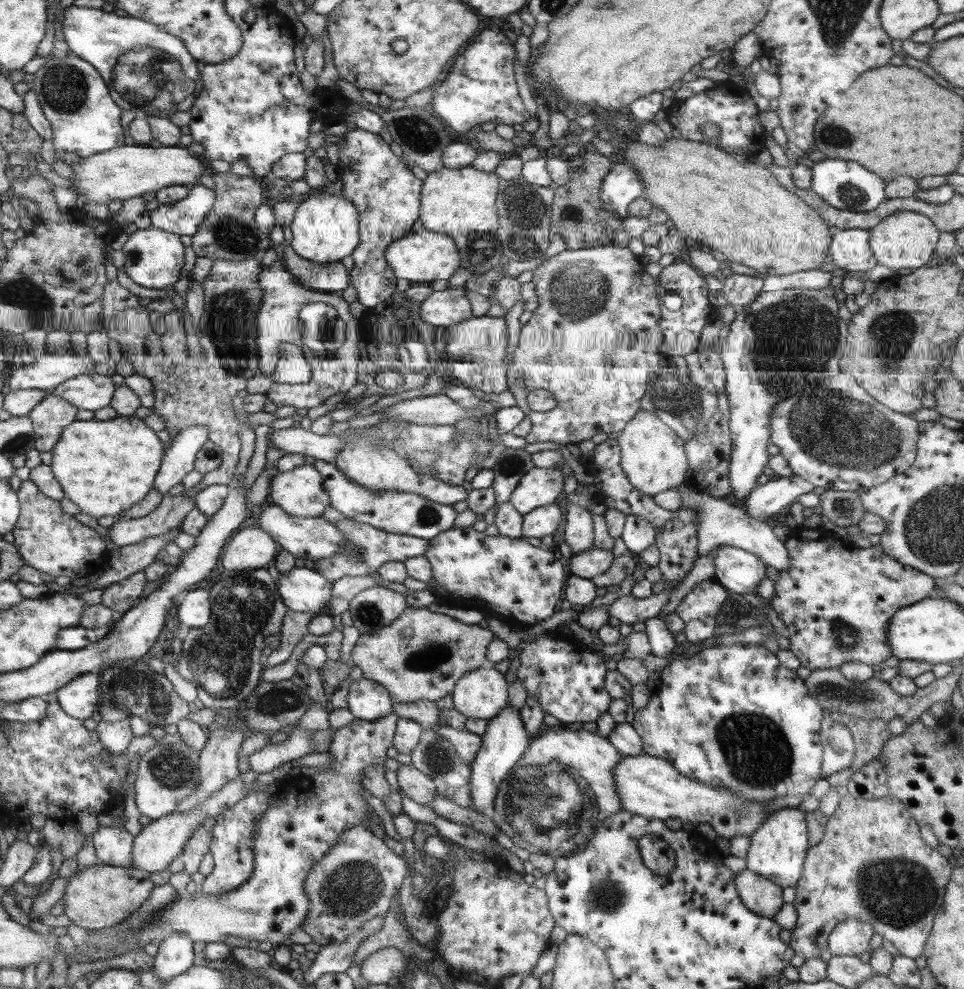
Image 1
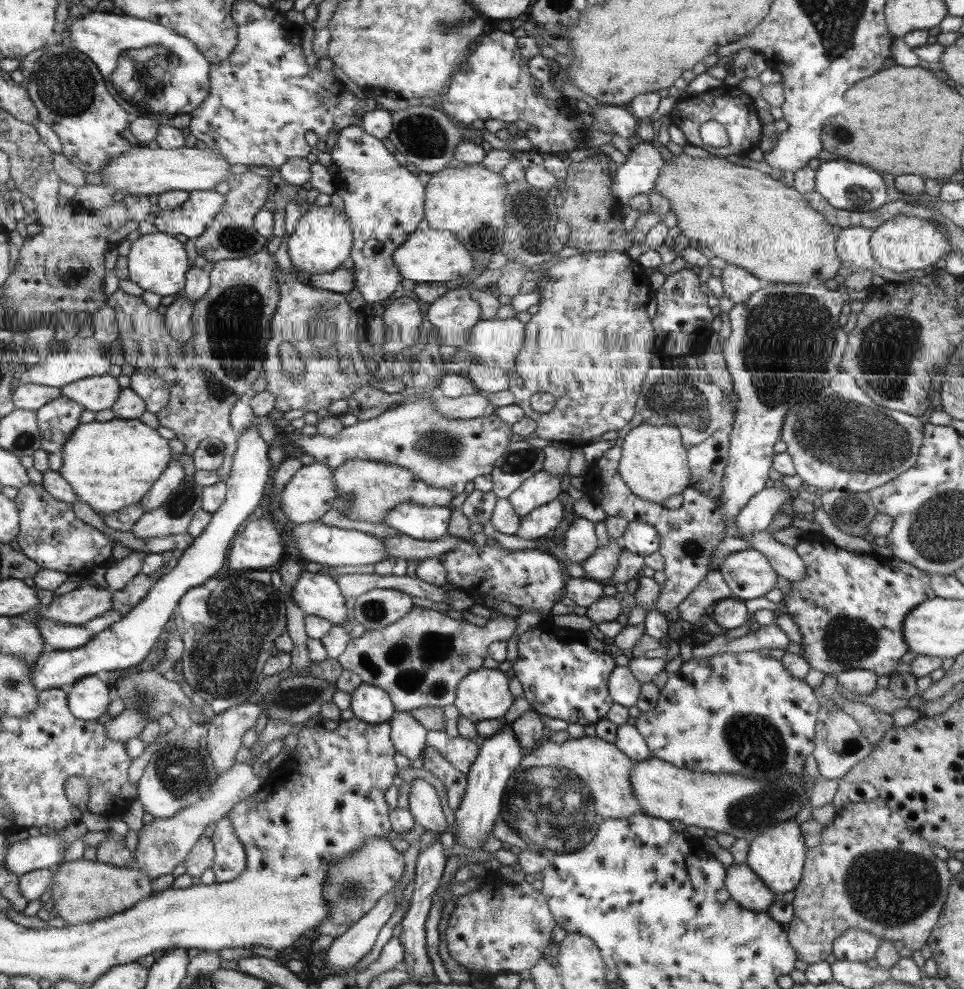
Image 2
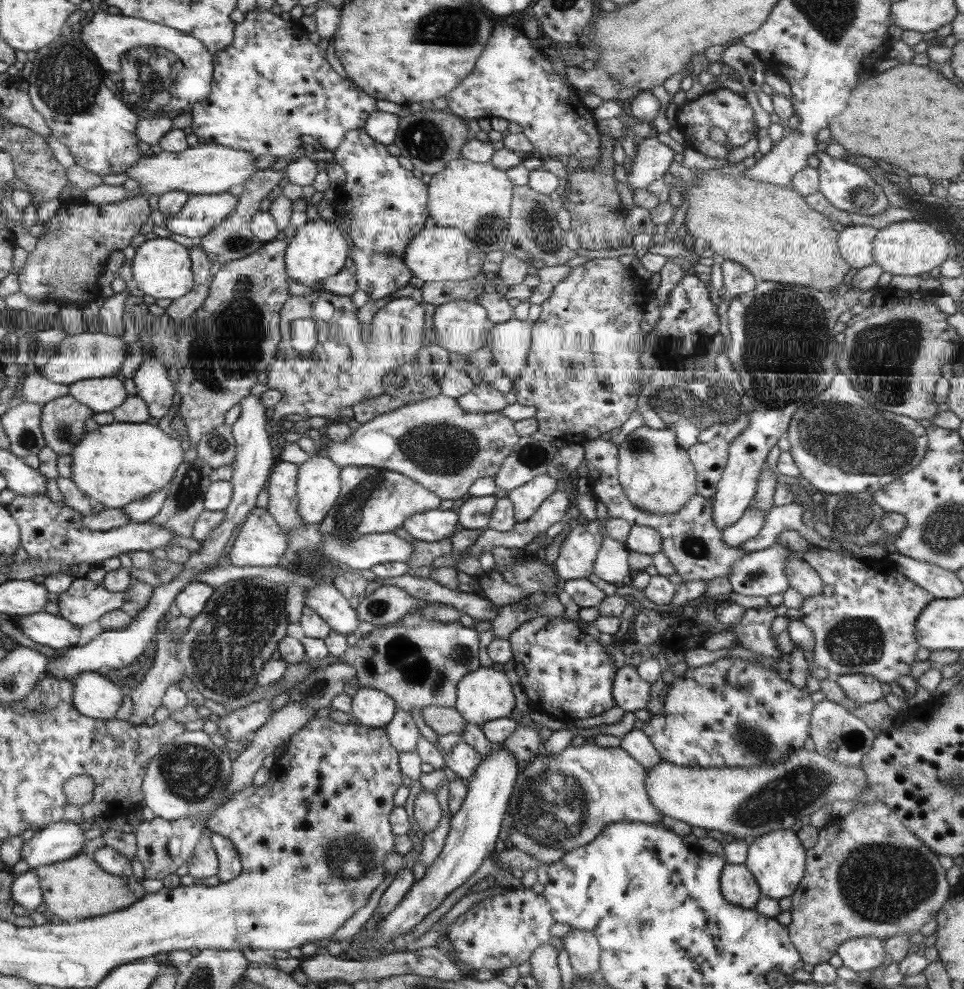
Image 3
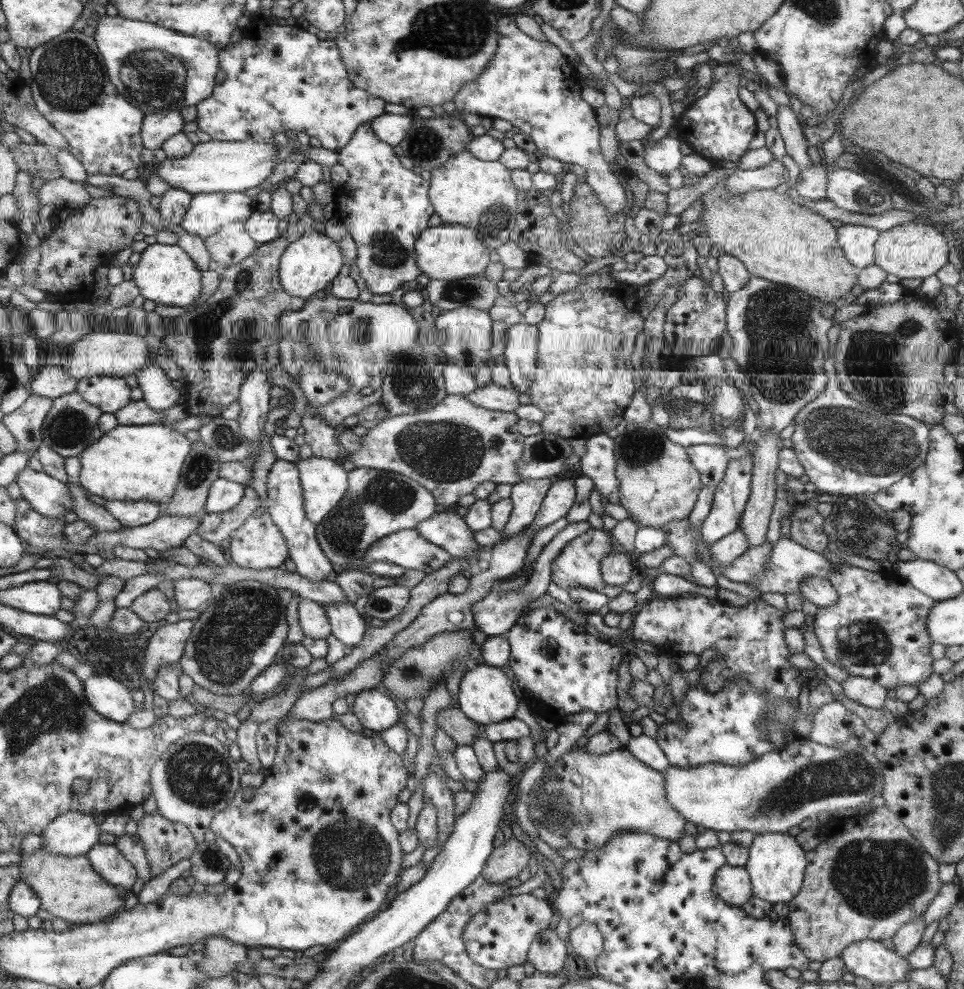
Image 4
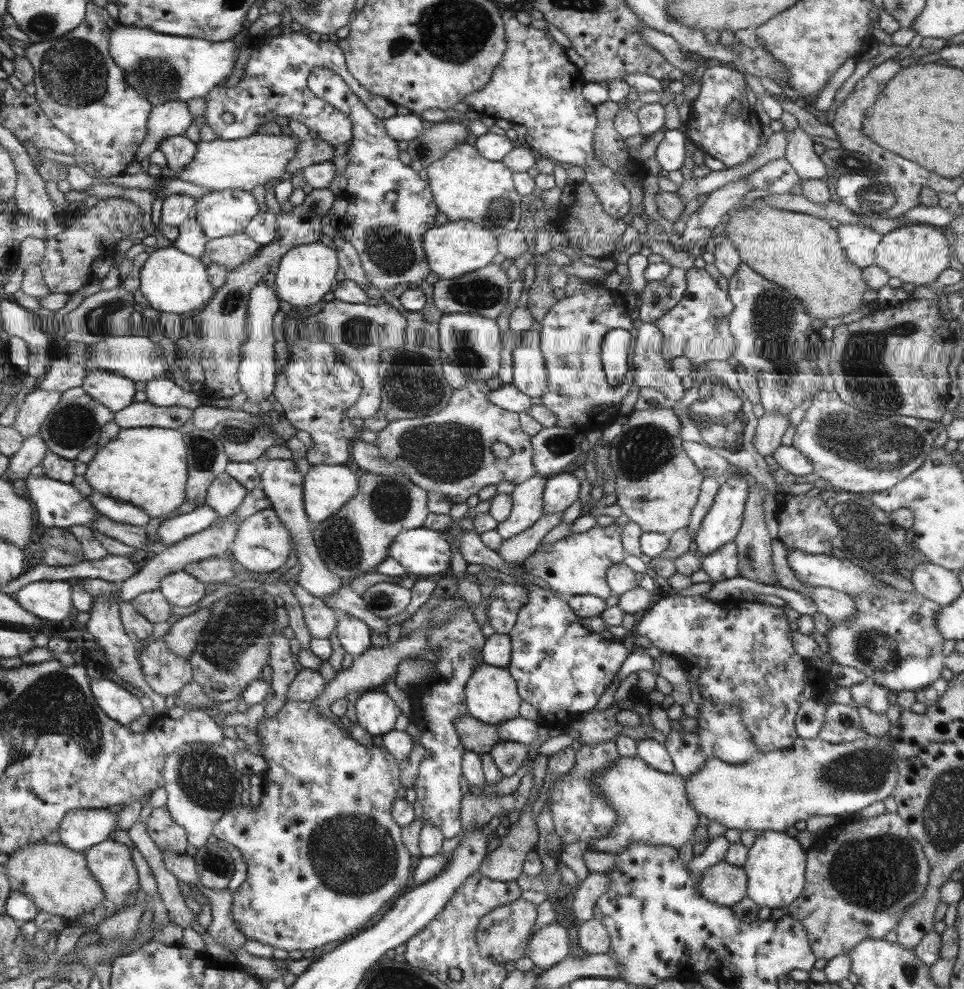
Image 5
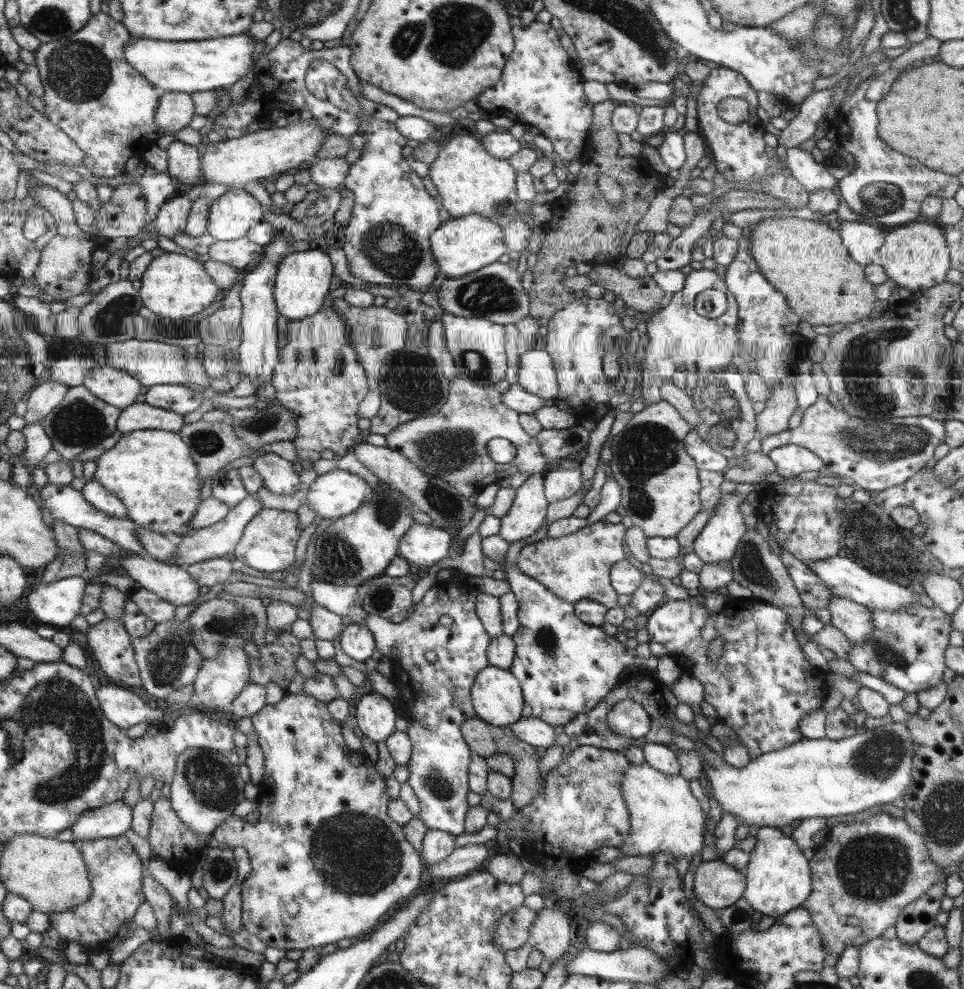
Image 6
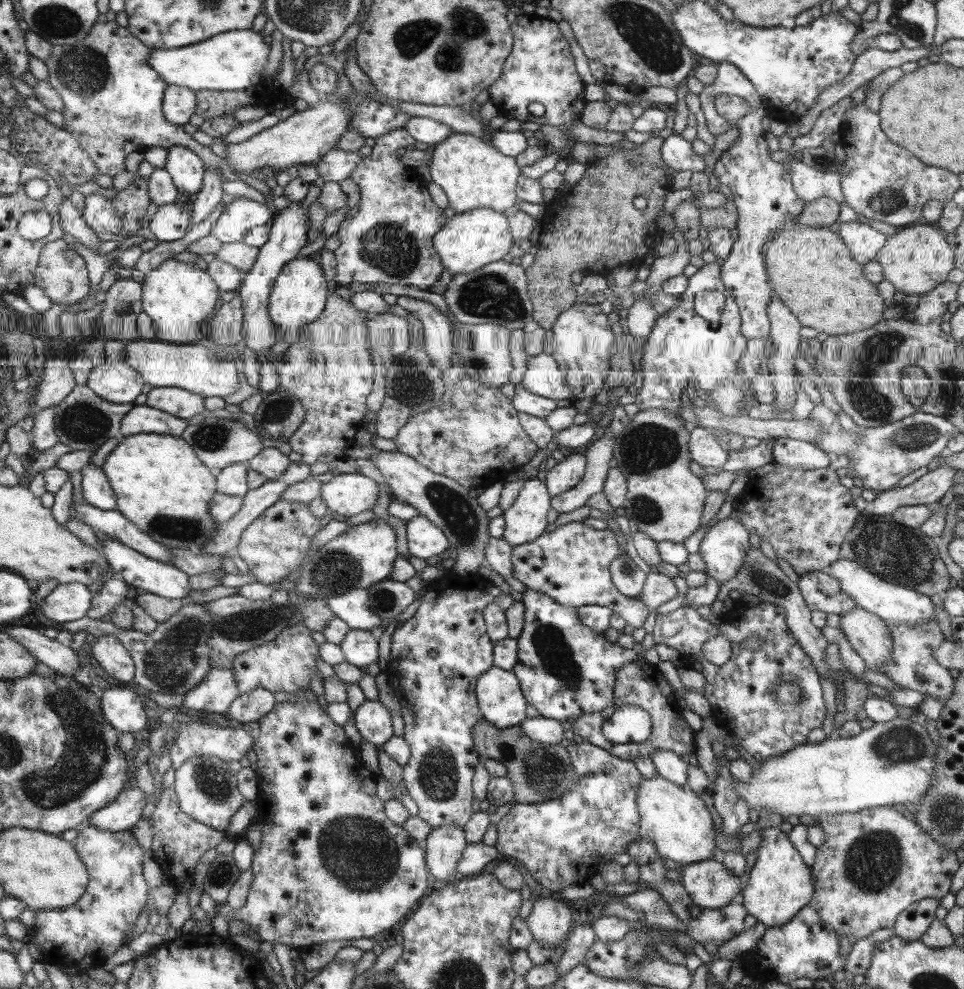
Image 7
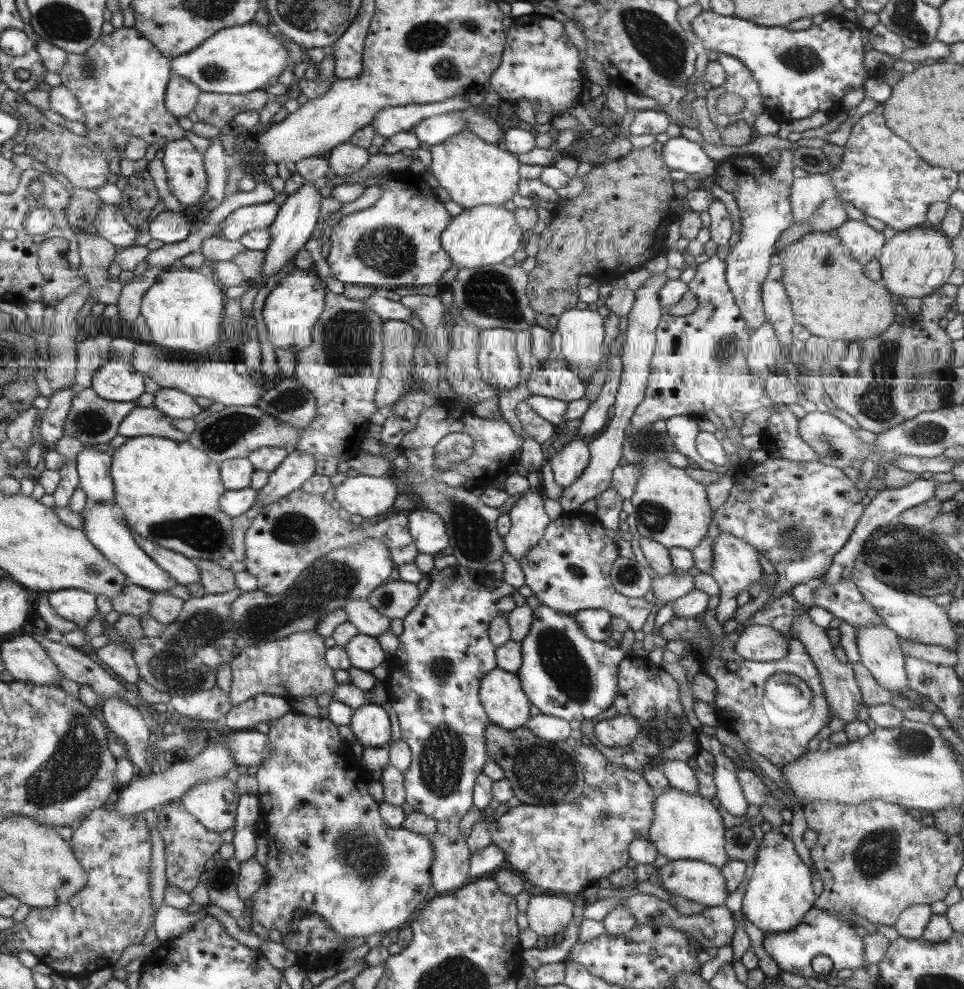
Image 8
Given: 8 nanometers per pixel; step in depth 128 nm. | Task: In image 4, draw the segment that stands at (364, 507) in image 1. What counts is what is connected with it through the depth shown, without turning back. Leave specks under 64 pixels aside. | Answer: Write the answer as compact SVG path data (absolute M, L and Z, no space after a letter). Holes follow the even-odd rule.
M454 512L433 513L428 519L418 522L414 529L451 557L468 557L478 549L468 523Z

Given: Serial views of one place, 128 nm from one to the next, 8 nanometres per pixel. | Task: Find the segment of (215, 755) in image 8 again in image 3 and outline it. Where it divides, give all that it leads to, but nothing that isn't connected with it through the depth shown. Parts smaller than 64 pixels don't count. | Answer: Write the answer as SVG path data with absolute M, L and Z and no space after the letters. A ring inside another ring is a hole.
M56 822L47 828L35 831L34 835L23 842L21 858L33 871L40 866L49 866L67 861L83 852L86 832L78 822Z

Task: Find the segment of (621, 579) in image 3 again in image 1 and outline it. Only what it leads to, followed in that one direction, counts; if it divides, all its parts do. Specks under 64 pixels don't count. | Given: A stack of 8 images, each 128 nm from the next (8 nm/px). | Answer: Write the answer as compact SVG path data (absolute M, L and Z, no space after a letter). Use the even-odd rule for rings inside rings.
M589 548L583 552L573 553L569 559L569 572L573 576L590 580L593 576L603 574L613 562L611 550Z

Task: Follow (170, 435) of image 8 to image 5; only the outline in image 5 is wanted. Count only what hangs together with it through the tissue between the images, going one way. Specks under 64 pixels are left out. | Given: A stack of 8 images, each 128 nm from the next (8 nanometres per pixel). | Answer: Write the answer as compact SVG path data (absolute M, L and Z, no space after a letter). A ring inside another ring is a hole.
M135 401L118 413L114 422L122 429L165 427L175 430L189 418L192 418L192 410L184 406L156 407L147 401Z

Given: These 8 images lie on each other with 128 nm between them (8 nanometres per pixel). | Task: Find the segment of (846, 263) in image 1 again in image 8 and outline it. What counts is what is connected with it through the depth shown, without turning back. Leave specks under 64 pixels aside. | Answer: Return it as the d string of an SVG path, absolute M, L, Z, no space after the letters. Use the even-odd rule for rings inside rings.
M848 219L835 232L851 251L852 257L862 265L876 258L887 241L881 231L874 230L861 220Z

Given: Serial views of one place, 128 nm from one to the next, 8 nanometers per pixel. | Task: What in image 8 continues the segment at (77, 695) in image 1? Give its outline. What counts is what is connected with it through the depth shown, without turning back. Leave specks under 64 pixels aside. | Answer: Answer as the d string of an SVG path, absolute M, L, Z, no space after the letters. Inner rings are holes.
M111 698L102 701L100 715L104 717L111 735L121 739L125 743L126 759L137 768L140 776L149 774L150 764L145 762L147 756L147 738L150 738L150 730L145 728L145 714L139 707Z

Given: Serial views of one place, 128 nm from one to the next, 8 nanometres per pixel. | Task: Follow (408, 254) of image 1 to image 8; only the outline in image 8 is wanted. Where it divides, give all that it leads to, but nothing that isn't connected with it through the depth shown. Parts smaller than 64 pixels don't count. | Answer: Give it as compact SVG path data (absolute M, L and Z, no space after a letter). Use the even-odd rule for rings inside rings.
M480 205L471 209L463 209L440 234L440 246L451 258L457 269L475 269L481 266L496 265L503 258L511 256L519 248L521 230L517 225L513 212L494 205Z

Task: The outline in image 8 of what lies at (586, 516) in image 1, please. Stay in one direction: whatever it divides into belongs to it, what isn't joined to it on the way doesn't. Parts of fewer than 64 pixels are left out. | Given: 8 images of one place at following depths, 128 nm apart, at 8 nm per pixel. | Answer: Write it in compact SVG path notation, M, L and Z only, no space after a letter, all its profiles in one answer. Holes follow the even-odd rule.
M564 514L551 521L544 530L544 536L532 546L524 557L518 558L520 569L524 574L524 584L528 586L535 598L545 606L551 607L559 614L576 614L581 610L605 610L614 617L621 618L631 631L641 631L641 628L652 609L652 601L648 597L629 598L619 594L610 581L610 568L617 558L615 544L603 536L603 532L587 532L587 524L581 518L571 518Z

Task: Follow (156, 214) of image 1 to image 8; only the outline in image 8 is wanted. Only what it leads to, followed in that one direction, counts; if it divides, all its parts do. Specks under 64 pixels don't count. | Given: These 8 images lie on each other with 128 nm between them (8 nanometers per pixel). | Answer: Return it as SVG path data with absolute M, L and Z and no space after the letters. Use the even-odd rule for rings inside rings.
M272 201L237 208L230 216L225 218L217 233L226 241L238 241L240 236L250 230L267 229L271 222L275 220L277 210L279 210L279 207Z

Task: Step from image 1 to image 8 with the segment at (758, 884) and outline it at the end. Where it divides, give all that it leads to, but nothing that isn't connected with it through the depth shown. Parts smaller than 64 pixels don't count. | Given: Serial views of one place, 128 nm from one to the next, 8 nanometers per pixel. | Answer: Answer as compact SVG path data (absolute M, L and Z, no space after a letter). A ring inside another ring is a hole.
M694 860L669 861L657 869L661 888L705 907L719 906L727 899L724 876L718 866Z

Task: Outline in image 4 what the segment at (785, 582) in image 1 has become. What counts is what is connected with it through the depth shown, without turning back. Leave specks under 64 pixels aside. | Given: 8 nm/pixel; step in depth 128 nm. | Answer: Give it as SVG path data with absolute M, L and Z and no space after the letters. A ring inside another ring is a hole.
M835 563L834 570L828 574L828 581L836 590L836 601L829 606L818 607L812 630L825 661L841 668L849 676L869 678L886 690L894 690L899 686L917 686L917 682L933 674L933 658L929 655L932 640L929 639L927 622L929 610L936 601L889 569L869 571Z

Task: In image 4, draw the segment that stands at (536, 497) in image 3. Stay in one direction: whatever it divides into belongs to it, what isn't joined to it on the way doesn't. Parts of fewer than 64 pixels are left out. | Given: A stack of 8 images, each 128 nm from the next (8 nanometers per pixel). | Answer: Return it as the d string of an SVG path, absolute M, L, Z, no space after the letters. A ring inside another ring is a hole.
M553 479L517 481L511 485L509 499L512 509L500 534L513 535L532 524L540 510Z

